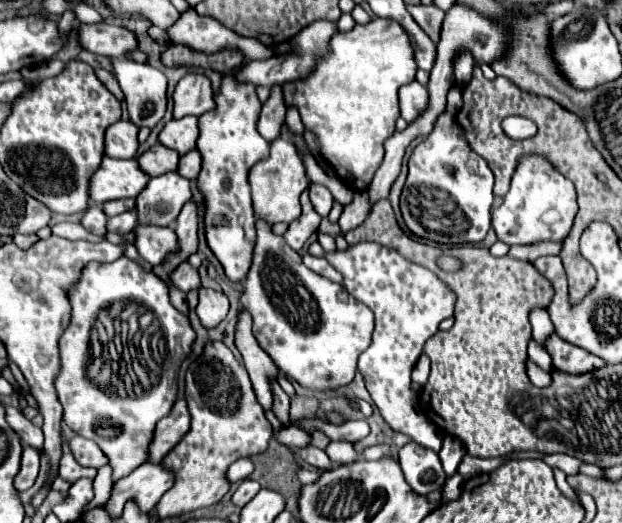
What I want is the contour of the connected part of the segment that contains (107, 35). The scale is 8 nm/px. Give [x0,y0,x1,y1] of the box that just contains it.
[78,24,136,56]

